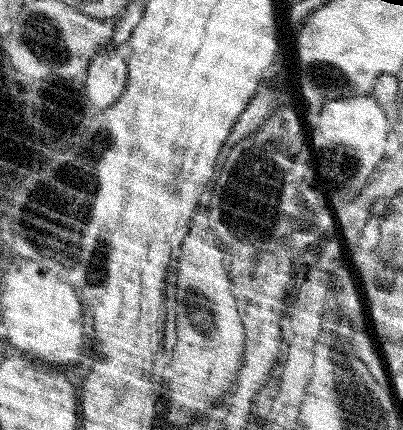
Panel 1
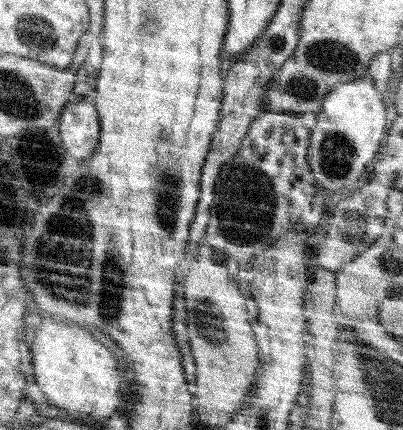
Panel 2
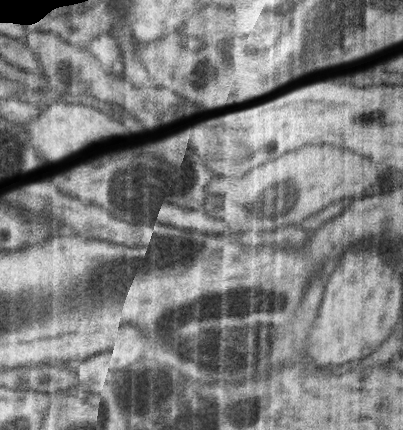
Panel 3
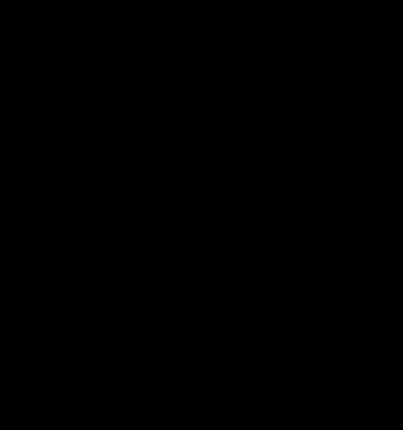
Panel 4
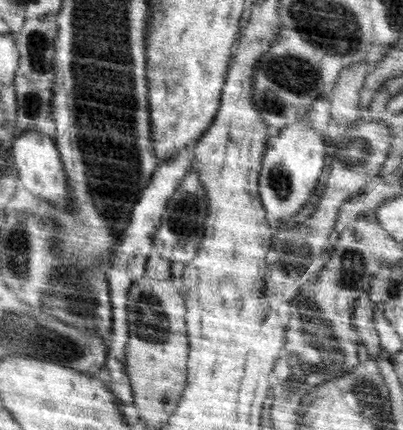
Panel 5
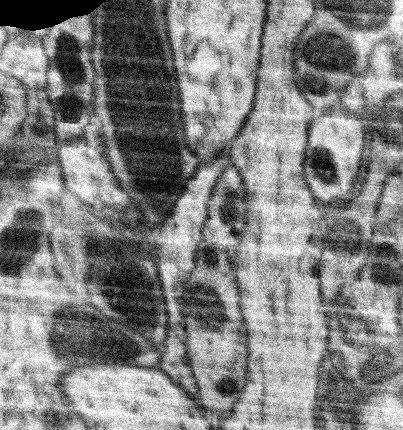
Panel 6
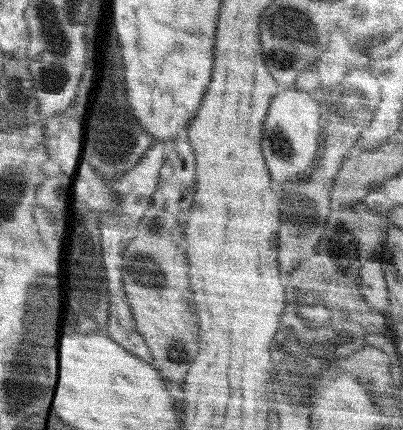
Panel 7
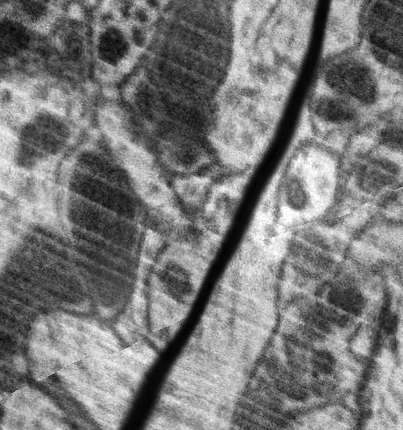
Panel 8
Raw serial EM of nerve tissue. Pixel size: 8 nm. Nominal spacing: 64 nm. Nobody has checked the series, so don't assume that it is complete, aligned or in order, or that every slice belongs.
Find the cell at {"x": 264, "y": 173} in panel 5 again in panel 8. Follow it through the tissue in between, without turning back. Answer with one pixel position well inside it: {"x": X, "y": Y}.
{"x": 312, "y": 187}

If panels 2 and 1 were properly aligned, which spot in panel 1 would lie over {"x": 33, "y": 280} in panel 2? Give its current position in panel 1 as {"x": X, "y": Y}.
{"x": 26, "y": 225}

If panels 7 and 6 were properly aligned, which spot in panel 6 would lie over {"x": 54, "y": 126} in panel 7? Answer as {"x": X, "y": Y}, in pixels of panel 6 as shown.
{"x": 75, "y": 155}

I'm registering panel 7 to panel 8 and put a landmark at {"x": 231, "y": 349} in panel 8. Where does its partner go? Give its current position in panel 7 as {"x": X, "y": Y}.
{"x": 249, "y": 333}

